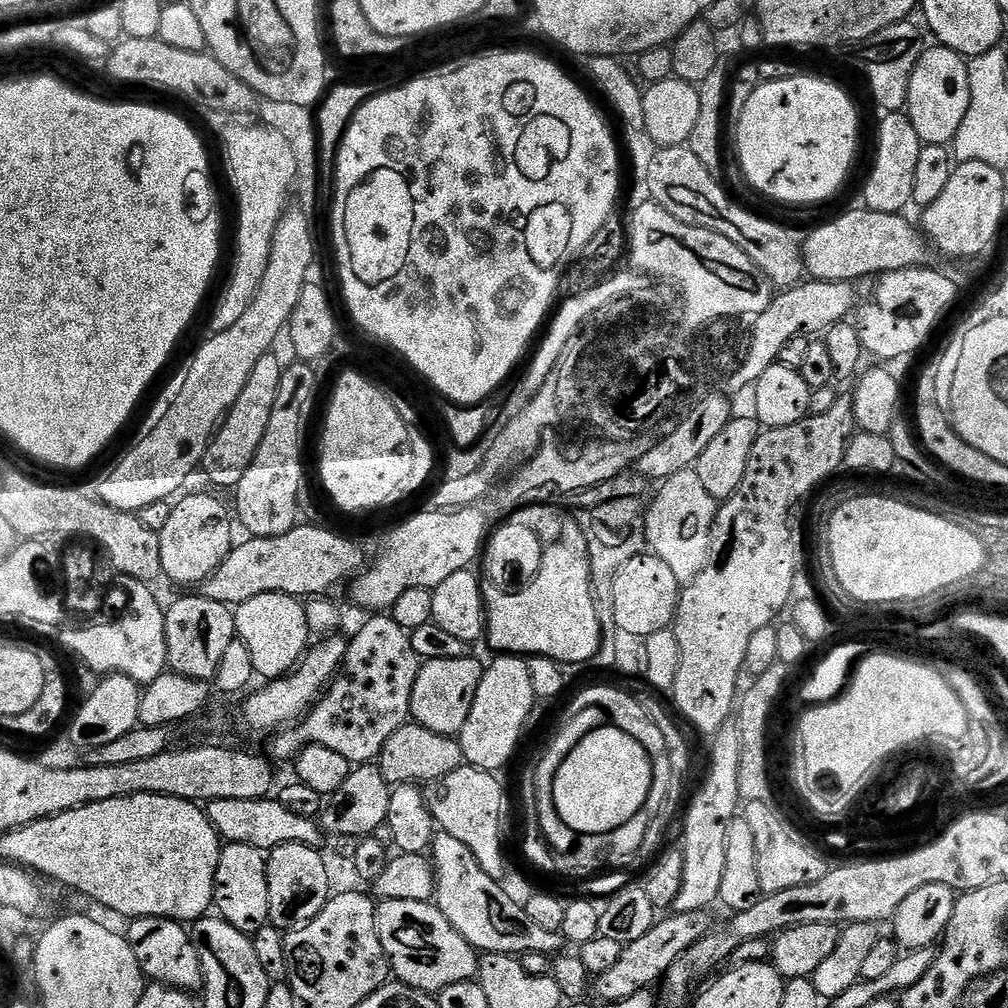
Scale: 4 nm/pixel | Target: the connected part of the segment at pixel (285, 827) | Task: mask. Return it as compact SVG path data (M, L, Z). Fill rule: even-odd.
M279 799L262 800L213 800L206 808L208 820L216 827L221 841L230 844L245 844L261 850L271 850L283 844L305 844L319 849L322 829L313 818L290 814Z

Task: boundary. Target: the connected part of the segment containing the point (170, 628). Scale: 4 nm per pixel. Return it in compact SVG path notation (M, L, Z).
M202 594L180 596L172 605L167 605L164 621L168 668L190 680L211 681L218 670L218 662L222 662L226 646L237 639L233 609Z

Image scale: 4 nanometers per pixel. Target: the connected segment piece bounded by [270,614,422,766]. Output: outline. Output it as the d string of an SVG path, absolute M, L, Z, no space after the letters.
M372 614L369 620L356 632L356 637L348 640L348 649L344 655L344 663L320 699L313 704L303 721L279 734L273 735L271 759L288 760L300 755L308 744L326 746L326 750L335 750L342 754L354 766L364 766L379 757L382 746L386 746L386 738L394 734L403 724L409 723L412 707L410 698L414 690L414 682L420 673L422 663L412 648L412 637L398 626L388 614Z

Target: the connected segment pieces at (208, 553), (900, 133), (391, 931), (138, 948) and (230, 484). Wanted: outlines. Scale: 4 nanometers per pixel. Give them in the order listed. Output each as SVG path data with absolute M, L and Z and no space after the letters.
M188 496L185 500L177 499L172 504L172 513L160 534L162 550L162 573L169 576L176 584L203 585L222 566L228 553L234 547L230 512L224 509L220 500L212 496Z
M907 111L885 112L879 117L880 129L876 132L876 161L872 164L872 173L864 184L863 207L869 212L903 213L904 207L912 204L914 194L914 174L918 167L918 154L922 147L918 138L918 130L914 130L914 122L910 122Z
M380 900L376 925L395 979L419 992L435 994L454 982L471 980L478 972L478 952L450 926L435 903L423 900Z
M141 916L133 919L126 929L134 958L149 981L181 990L199 989L204 982L198 950L192 943L189 929L181 921L167 920L165 916Z
M273 354L258 358L254 370L250 370L250 378L246 378L242 394L238 394L234 406L220 421L202 461L202 472L208 475L214 487L235 490L246 470L250 470L254 454L258 446L262 446L262 438L266 438L266 426L270 426L274 402L278 402L278 386L282 382L284 370Z

